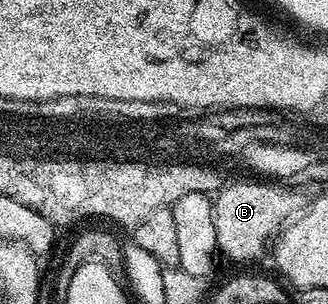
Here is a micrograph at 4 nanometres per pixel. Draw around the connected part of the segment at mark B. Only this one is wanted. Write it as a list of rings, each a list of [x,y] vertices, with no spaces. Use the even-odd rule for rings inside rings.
[[[242,180],[239,184],[230,182],[212,201],[218,248],[221,255],[230,260],[254,260],[265,252],[267,255],[268,245],[279,229],[303,207],[296,193],[286,188],[273,188],[270,184],[257,184],[254,180]]]

